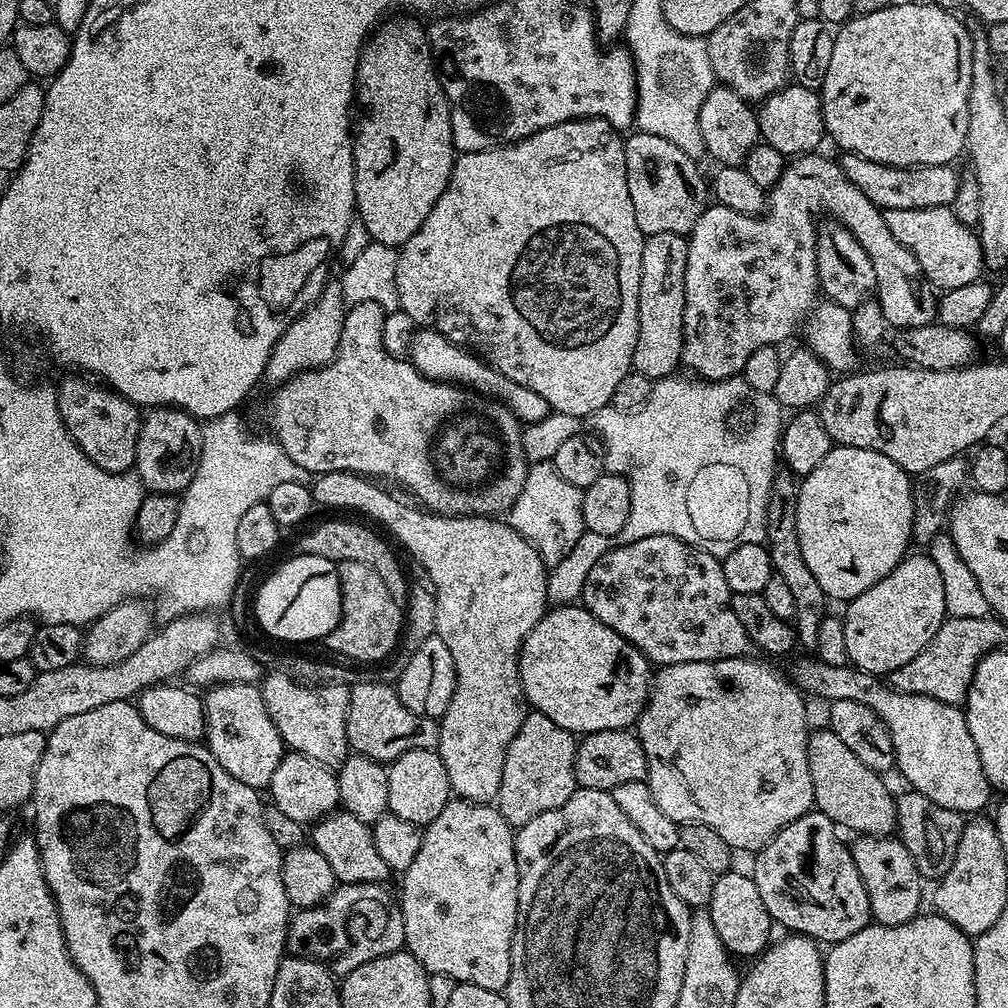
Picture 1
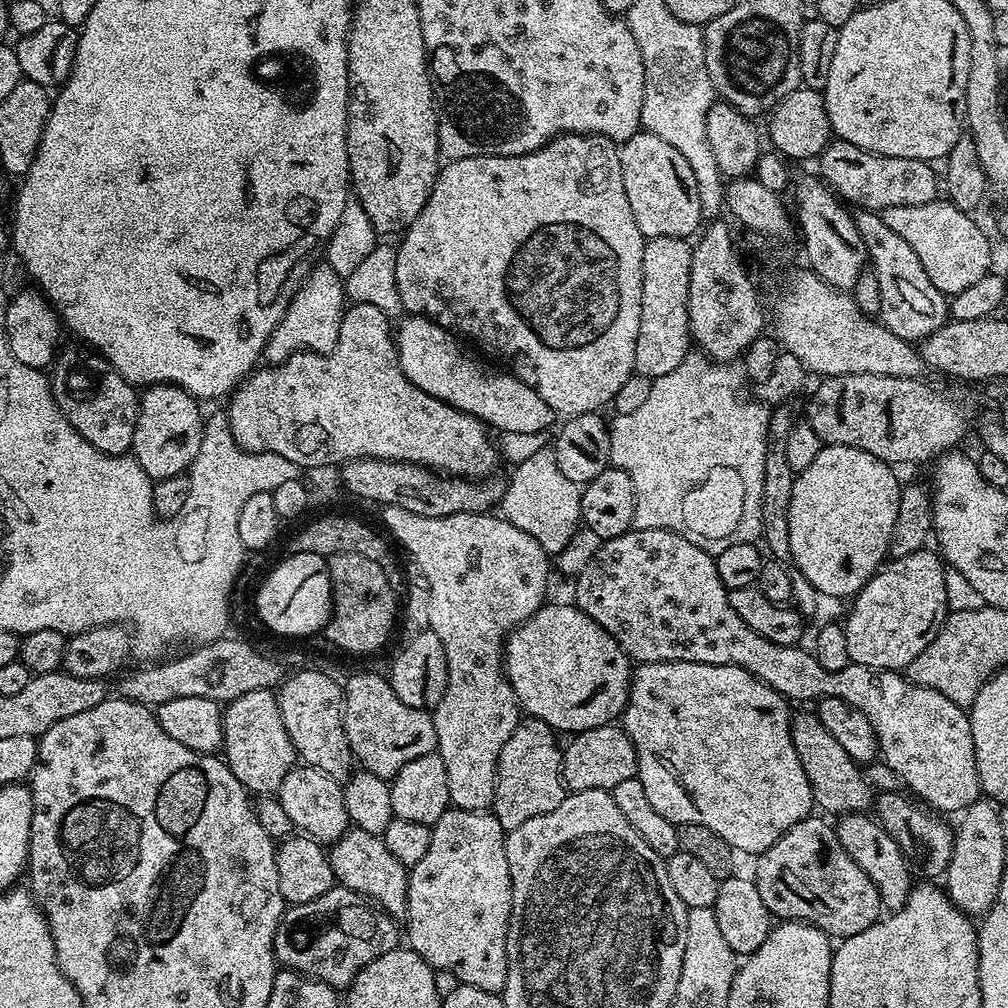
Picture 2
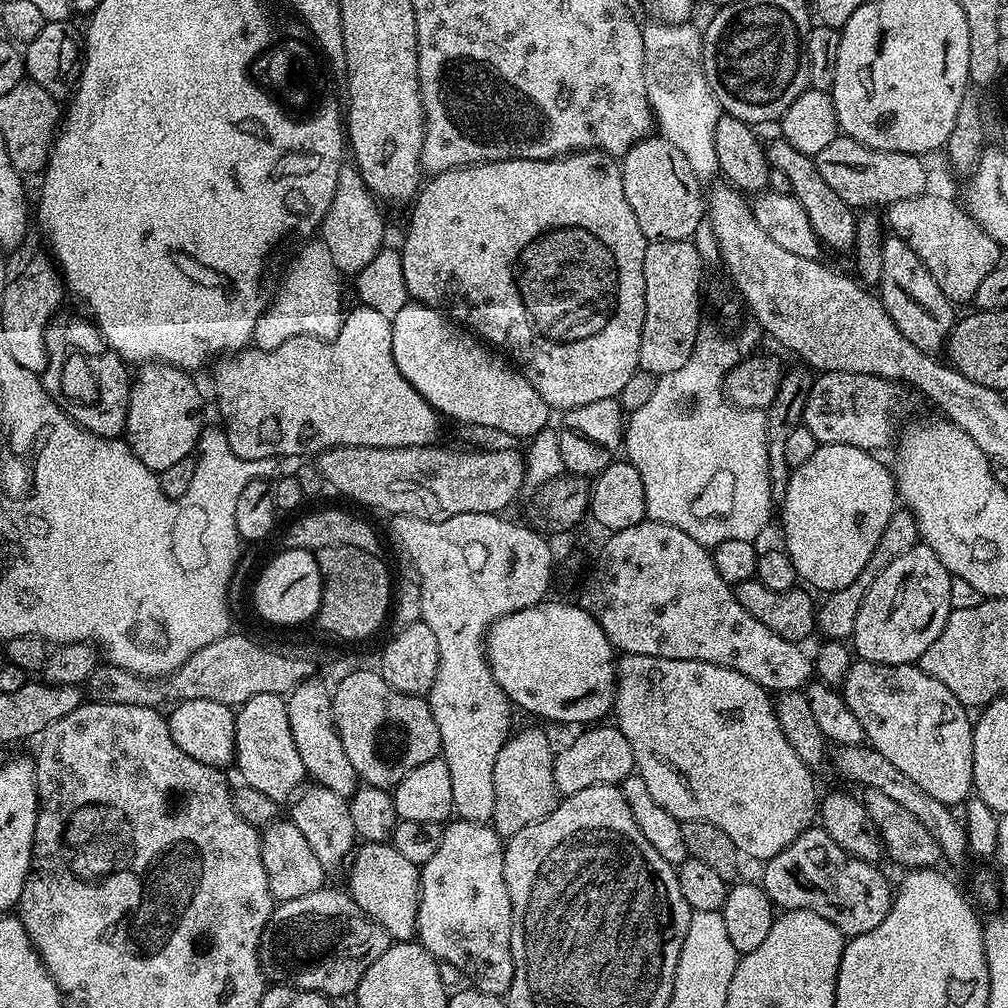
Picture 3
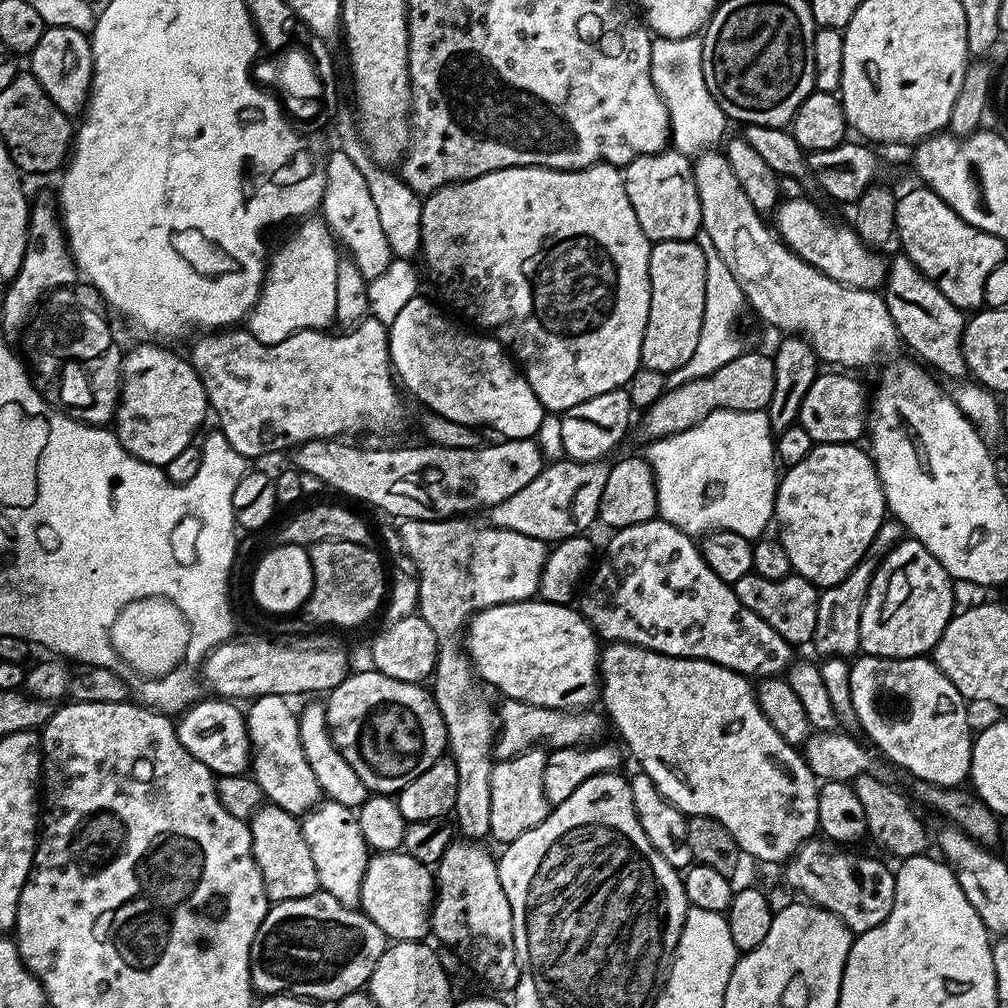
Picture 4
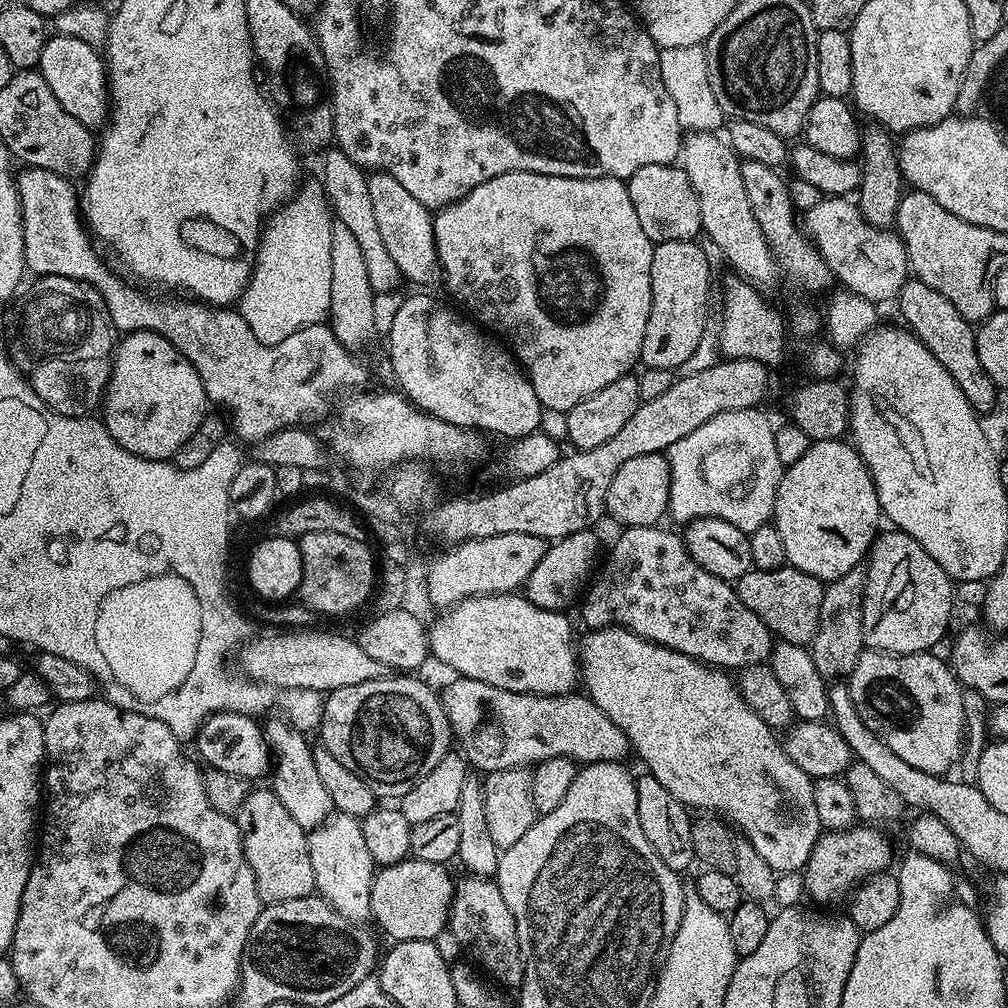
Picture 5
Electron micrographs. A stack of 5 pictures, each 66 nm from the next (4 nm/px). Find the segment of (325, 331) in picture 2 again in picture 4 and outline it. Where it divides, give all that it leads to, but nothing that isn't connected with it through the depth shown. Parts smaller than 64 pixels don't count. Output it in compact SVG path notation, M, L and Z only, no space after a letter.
M305 218L295 225L296 228L288 236L288 241L280 249L271 253L268 271L264 273L264 285L260 297L252 311L246 317L247 331L263 344L277 344L304 328L324 330L335 321L337 305L337 275L341 255L336 254L338 243L327 223L322 218Z

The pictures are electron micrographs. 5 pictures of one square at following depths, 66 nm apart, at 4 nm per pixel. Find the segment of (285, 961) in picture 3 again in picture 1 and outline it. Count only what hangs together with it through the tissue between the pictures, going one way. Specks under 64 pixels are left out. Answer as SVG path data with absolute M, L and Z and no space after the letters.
M383 883L340 884L323 904L293 911L288 921L287 951L298 956L309 956L312 960L327 962L332 975L337 978L342 978L350 970L358 970L358 966L374 958L401 951L404 948L402 910L397 897L393 893L391 896L384 887Z

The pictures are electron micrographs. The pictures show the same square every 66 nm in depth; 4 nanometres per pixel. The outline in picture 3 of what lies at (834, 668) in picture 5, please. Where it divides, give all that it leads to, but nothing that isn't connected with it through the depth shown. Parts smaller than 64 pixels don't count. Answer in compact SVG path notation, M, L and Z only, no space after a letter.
M897 507L896 511L890 514L890 522L886 522L886 530L882 530L882 538L878 538L878 546L874 546L874 554L870 554L870 562L866 562L866 568L862 570L862 574L858 574L858 578L850 582L850 586L842 586L842 590L827 593L819 601L816 609L816 627L819 635L822 634L821 637L824 640L847 641L854 630L858 610L864 601L864 593L872 585L874 578L879 572L886 570L886 566L890 566L890 562L894 562L898 554L906 554L906 550L910 550L918 543L921 543L918 522L907 508Z

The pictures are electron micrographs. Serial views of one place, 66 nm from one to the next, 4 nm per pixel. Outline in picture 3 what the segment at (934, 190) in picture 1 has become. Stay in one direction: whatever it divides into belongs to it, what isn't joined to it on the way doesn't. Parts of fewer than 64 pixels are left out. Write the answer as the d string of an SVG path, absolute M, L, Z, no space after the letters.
M837 134L834 142L826 146L814 157L818 174L830 185L830 190L842 198L853 210L872 210L881 204L887 206L902 202L902 198L923 196L929 191L928 172L924 169L924 160L914 154L874 150L854 142L854 138Z

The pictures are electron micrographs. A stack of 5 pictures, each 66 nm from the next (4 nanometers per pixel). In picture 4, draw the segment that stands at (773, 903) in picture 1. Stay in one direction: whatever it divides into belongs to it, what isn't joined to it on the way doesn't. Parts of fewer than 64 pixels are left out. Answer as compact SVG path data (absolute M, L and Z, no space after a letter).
M813 838L807 840L793 856L783 865L784 880L797 892L797 897L807 903L817 904L834 913L853 934L878 928L890 914L894 906L894 882L896 873L891 867L887 868L880 860L871 860L868 856L855 856L852 850L841 850L833 841L827 838Z

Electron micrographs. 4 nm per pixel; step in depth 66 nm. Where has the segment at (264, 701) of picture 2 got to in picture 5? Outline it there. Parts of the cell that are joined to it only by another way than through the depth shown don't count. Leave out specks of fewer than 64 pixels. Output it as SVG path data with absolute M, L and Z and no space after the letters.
M283 718L272 720L269 724L265 723L263 729L274 757L274 767L270 772L270 787L276 793L278 802L286 806L290 818L294 818L298 826L302 826L305 830L318 827L322 821L333 815L334 809L330 802L330 793L314 766L313 745L308 744L309 737Z

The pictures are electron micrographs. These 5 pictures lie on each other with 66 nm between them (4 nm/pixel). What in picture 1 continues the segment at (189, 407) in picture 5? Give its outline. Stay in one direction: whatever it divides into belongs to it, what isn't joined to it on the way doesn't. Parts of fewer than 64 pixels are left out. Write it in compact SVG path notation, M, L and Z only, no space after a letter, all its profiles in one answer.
M154 408L143 417L136 451L135 475L148 492L183 493L200 465L202 428L196 417L178 408Z

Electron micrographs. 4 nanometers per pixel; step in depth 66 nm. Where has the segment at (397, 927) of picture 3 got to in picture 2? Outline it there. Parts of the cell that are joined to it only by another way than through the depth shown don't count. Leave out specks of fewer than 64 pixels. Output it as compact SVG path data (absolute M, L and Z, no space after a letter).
M349 827L347 832L338 838L335 844L331 845L328 852L328 864L332 867L332 875L335 883L341 888L348 888L352 892L364 897L373 905L379 906L393 918L400 918L408 911L408 874L409 869L390 850L386 850L383 839L374 834L366 834L366 830Z

